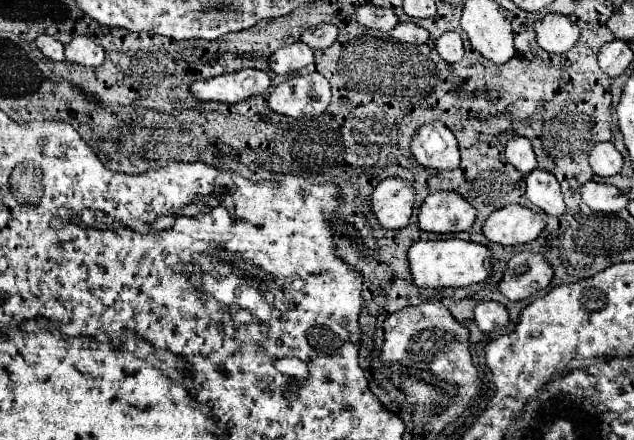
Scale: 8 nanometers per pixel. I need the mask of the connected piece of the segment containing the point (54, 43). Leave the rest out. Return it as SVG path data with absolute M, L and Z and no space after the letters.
M40 33L36 37L36 45L38 45L38 49L48 59L52 59L52 61L64 61L64 45L58 39L54 39L54 37L46 35L46 33Z

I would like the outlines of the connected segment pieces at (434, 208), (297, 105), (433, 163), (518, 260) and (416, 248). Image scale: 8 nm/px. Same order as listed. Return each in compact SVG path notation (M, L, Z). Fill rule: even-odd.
M438 191L424 199L418 225L432 233L468 231L476 221L478 211L456 191Z
M320 73L290 77L270 91L268 107L290 117L320 115L330 103L330 83Z
M438 121L416 129L410 151L420 165L432 169L456 169L460 163L460 151L454 133Z
M522 251L516 253L502 277L500 291L510 301L522 301L540 289L546 289L554 279L554 269L548 265L544 255Z
M438 239L438 241L416 241L408 249L410 271L418 287L468 287L482 283L492 273L492 251L480 243L464 239Z

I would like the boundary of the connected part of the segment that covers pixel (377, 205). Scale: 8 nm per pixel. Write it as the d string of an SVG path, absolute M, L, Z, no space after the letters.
M398 177L382 179L370 195L374 213L380 225L386 229L400 229L408 225L414 207L414 197L414 187Z

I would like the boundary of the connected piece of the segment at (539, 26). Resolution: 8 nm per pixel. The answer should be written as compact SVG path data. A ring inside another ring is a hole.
M546 13L534 23L536 41L548 53L566 53L580 37L578 25L574 25L566 15Z

